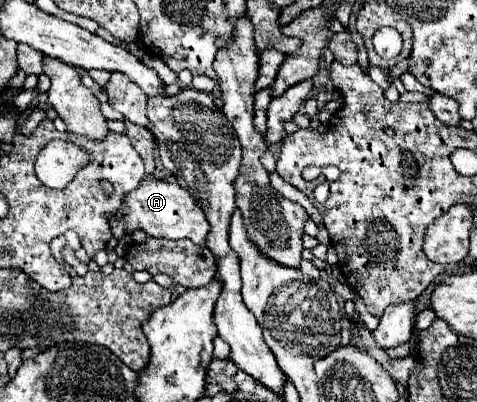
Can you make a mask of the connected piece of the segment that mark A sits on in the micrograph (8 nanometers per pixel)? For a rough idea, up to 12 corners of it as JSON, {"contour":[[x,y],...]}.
{"contour":[[153,178],[109,216],[115,240],[135,230],[205,246],[209,222],[181,188]]}

